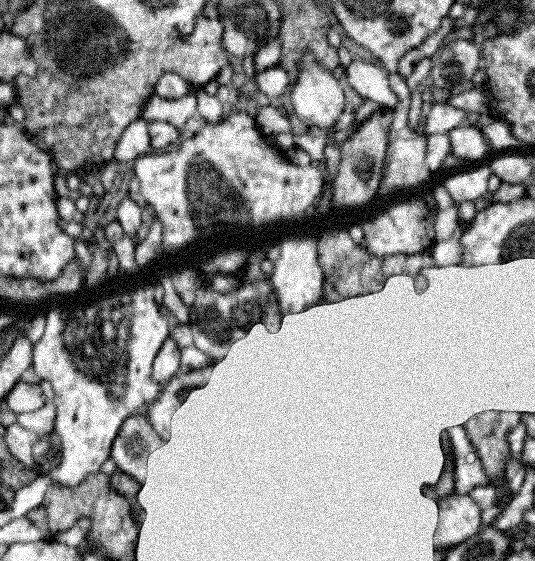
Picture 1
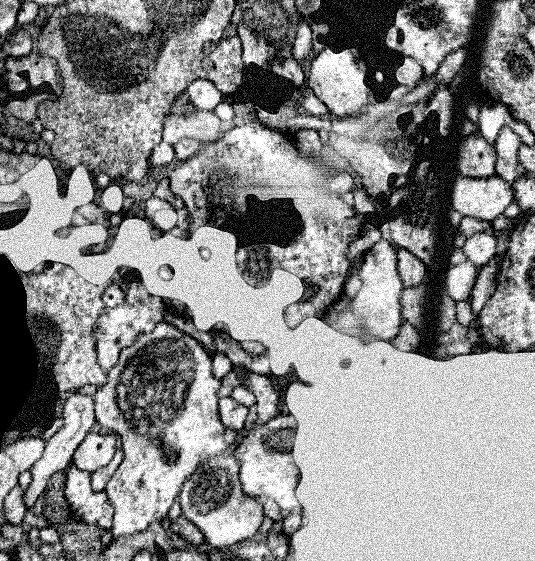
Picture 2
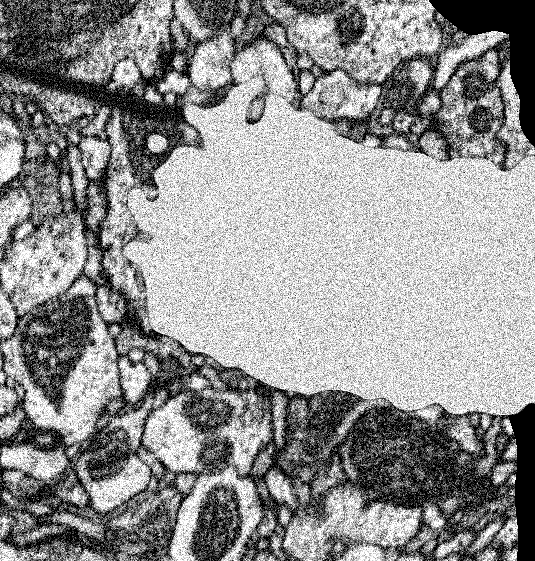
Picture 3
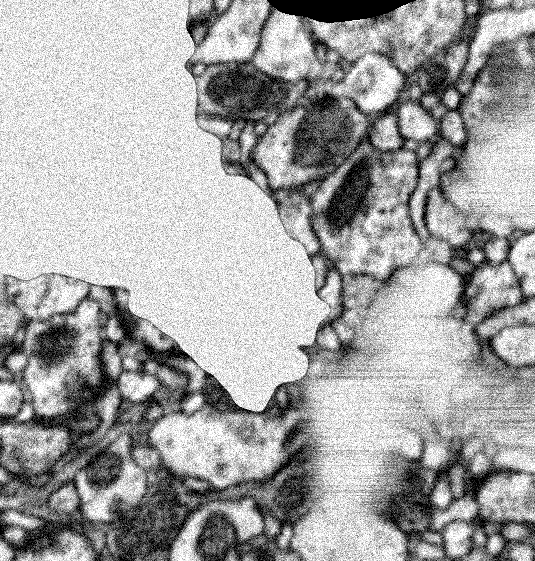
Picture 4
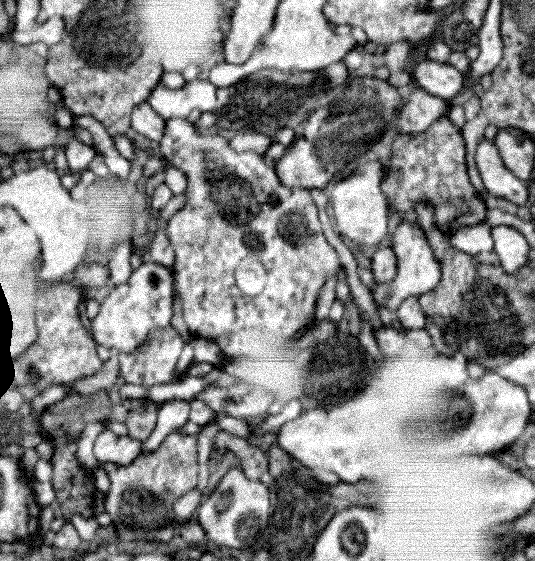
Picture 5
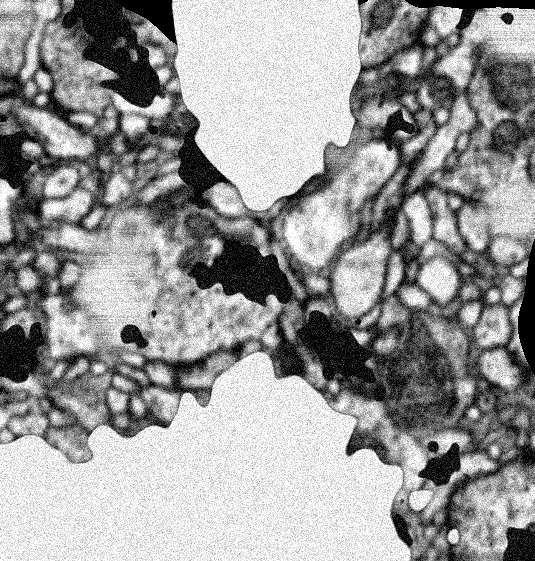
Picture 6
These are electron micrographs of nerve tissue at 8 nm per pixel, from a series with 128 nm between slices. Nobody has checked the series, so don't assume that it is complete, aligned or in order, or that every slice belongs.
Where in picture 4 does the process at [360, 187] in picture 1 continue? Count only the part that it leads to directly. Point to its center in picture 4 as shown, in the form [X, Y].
[309, 143]

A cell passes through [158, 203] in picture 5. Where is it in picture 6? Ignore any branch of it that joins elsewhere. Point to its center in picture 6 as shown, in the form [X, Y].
[117, 189]

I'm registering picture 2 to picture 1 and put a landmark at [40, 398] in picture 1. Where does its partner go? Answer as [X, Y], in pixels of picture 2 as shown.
[98, 457]

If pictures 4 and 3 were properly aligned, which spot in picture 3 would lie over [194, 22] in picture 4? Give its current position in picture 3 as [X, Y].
[168, 30]

